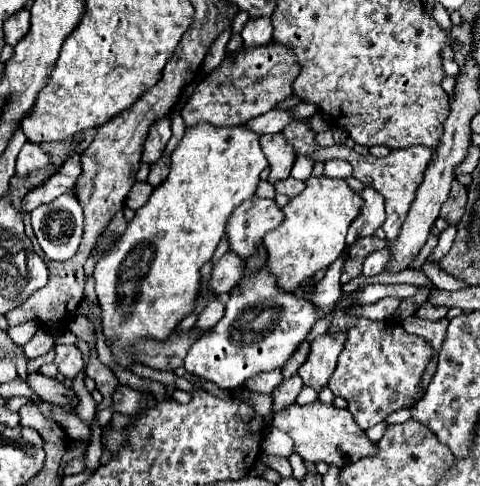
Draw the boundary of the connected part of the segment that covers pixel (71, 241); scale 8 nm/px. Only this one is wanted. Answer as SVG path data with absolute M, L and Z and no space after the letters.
M65 193L59 195L55 201L47 205L39 205L37 209L31 211L31 225L35 231L35 237L43 249L43 253L53 259L53 261L67 261L75 255L81 235L83 235L83 207L79 205L79 199L75 193Z

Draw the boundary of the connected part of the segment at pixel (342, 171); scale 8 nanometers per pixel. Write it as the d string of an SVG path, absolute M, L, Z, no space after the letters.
M341 159L327 161L325 169L323 169L323 175L327 175L327 177L349 177L351 175L351 165L347 161L341 161Z

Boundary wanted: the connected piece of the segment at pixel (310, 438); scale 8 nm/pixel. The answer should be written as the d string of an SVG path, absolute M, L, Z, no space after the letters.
M313 401L309 405L287 405L287 409L281 409L273 415L273 425L295 441L295 451L305 461L325 461L345 467L347 463L355 463L359 457L367 457L377 451L375 443L365 437L347 409L337 409L335 405L321 401Z

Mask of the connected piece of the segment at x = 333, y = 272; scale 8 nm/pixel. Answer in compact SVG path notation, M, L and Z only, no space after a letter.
M347 249L341 253L341 257L325 271L325 277L317 283L315 287L315 295L311 297L311 301L319 307L319 317L327 315L331 311L331 307L337 303L337 299L341 297L341 283L339 283L339 277L343 273L343 267L345 267L345 261L347 261L349 253Z

